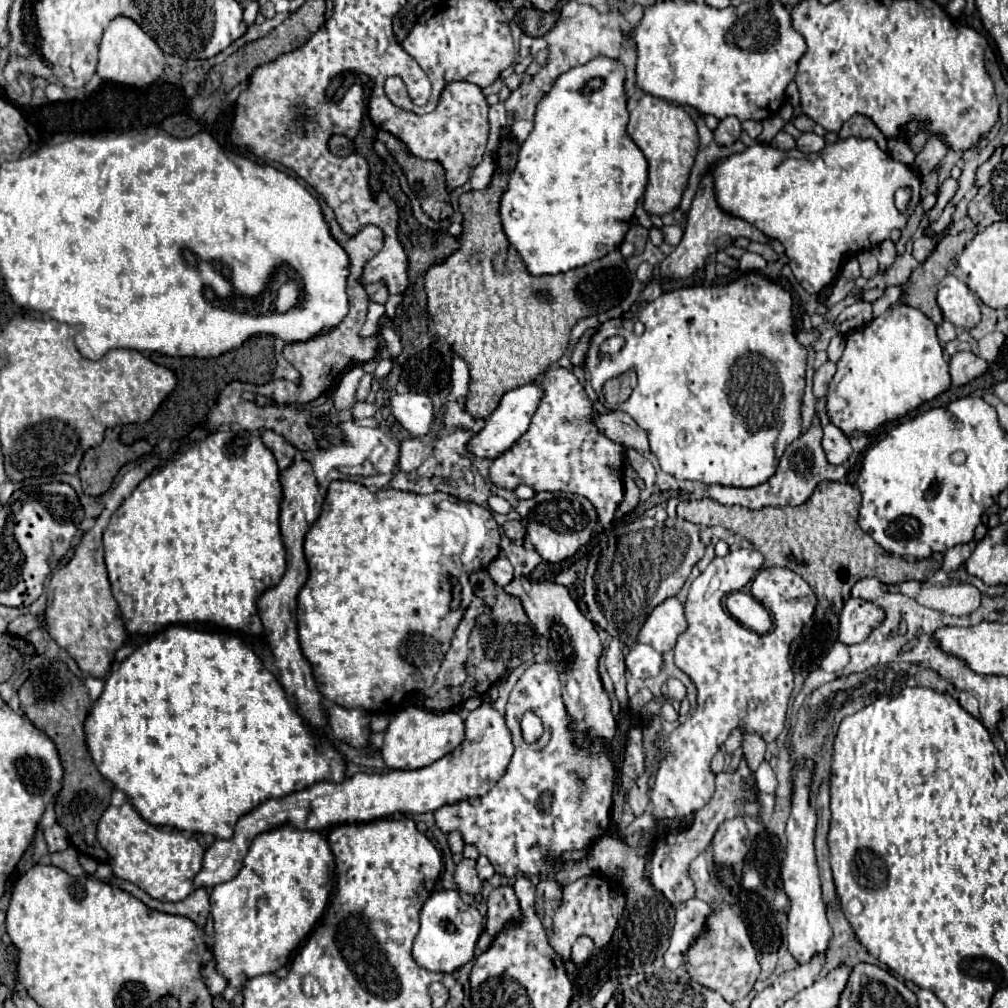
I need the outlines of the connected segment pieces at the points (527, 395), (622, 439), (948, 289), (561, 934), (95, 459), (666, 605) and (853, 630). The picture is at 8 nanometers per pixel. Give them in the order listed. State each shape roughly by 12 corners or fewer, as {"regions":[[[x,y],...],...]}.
{"regions":[[[541,380],[505,392],[469,442],[497,458],[527,432],[543,398]],[[597,412],[597,430],[635,450],[649,450],[647,434],[625,412]],[[953,274],[939,282],[937,304],[955,326],[973,328],[979,304]],[[605,878],[563,888],[549,944],[563,960],[581,934],[611,940],[625,896]],[[115,430],[87,450],[83,492],[101,496],[123,464],[149,454],[151,444],[121,444]],[[667,598],[645,620],[639,642],[665,654],[687,630],[685,606]],[[849,598],[839,616],[839,642],[863,642],[883,610]]]}

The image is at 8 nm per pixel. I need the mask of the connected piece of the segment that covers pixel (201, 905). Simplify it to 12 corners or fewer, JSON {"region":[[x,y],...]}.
{"region":[[197,888],[181,902],[159,902],[159,912],[177,914],[205,928],[209,894]]}

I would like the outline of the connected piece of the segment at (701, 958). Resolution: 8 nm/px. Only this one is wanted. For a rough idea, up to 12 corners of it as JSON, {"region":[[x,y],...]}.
{"region":[[713,906],[683,960],[691,980],[727,1002],[759,976],[747,928]]}

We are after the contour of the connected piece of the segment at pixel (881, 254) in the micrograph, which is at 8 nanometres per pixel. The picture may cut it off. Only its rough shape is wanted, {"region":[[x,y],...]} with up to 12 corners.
{"region":[[891,240],[879,246],[877,258],[881,270],[891,266],[897,250]]}

